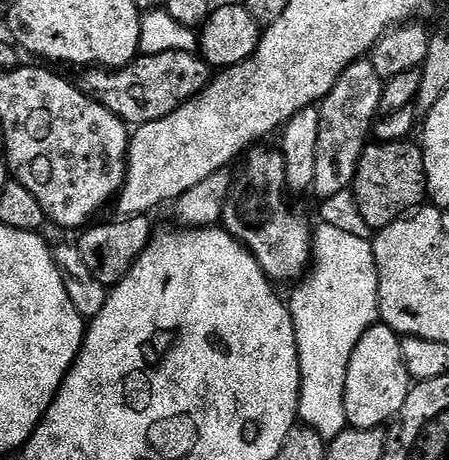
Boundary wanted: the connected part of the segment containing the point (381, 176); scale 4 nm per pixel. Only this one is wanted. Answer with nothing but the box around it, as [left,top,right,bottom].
[352,140,428,231]

